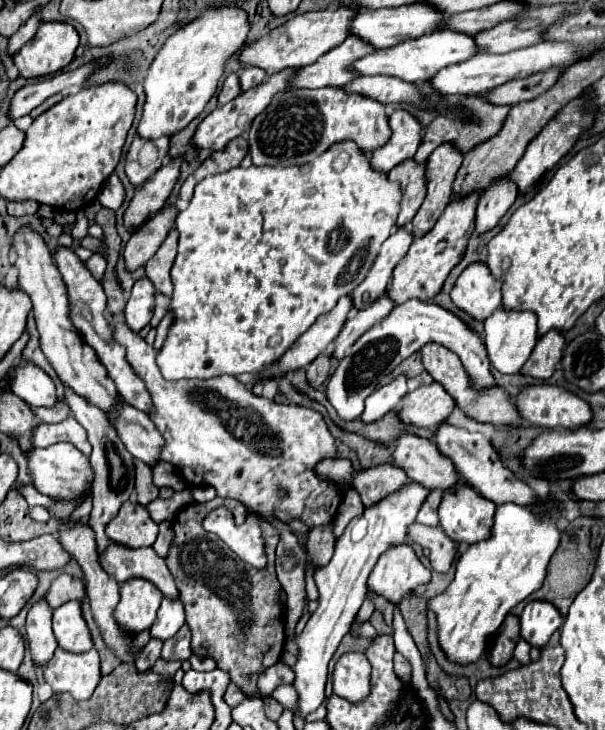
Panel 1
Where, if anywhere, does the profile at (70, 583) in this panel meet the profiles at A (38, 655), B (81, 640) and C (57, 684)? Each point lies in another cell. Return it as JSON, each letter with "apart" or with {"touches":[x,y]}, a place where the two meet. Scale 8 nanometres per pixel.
{"A":{"touches":[48,603]},"B":{"touches":[67,601]},"C":"apart"}

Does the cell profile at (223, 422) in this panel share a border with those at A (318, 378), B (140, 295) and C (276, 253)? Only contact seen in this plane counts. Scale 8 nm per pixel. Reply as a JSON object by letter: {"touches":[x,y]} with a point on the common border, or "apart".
{"A":"apart","B":{"touches":[129,326]},"C":{"touches":[186,378]}}

